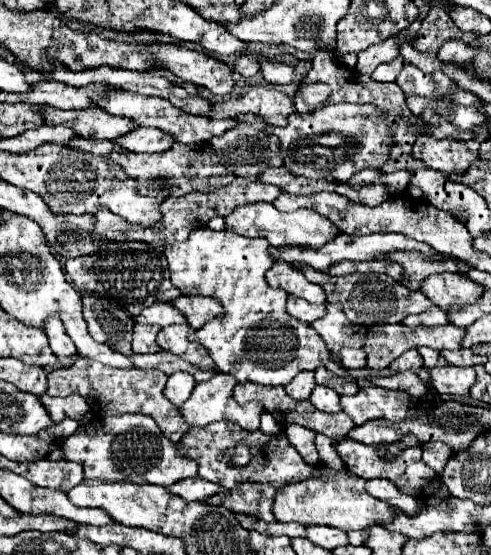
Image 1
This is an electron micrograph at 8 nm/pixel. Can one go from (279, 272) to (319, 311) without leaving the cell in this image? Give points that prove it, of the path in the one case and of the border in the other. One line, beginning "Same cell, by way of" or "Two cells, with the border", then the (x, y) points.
Two cells, with the border (288, 295), (298, 296), (299, 298), (302, 298), (303, 300), (310, 302), (311, 304), (326, 304)

